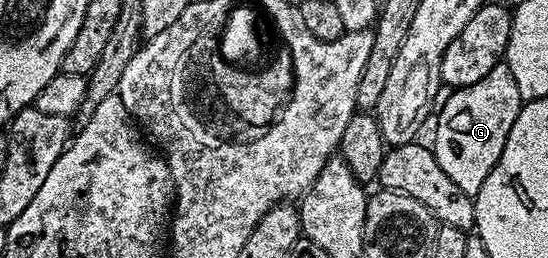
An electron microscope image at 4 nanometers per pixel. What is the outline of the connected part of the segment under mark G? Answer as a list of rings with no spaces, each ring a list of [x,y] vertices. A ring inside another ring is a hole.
[[[504,64],[491,68],[483,80],[475,80],[475,84],[454,89],[450,94],[453,95],[441,106],[431,149],[439,160],[439,168],[443,168],[463,192],[476,196],[491,168],[495,168],[503,144],[507,144],[511,124],[515,124],[519,116],[523,99],[515,85],[515,76],[511,76],[509,67]]]

